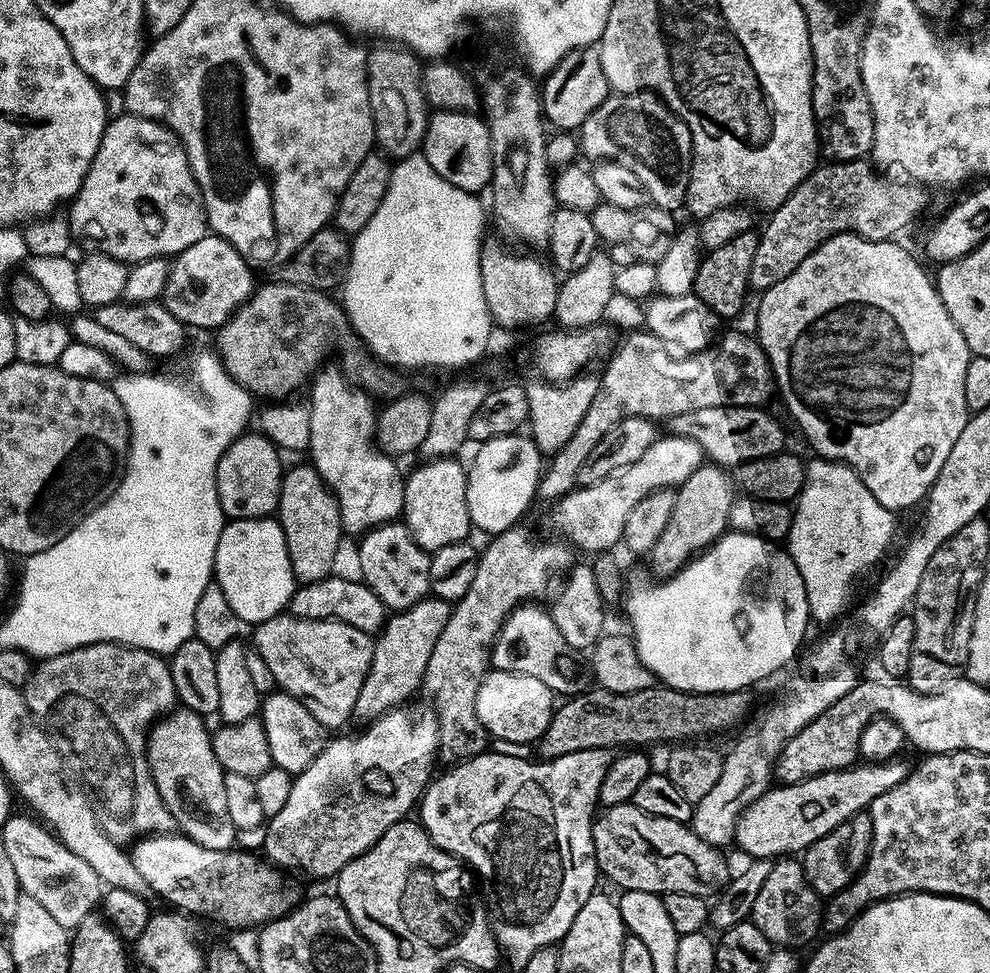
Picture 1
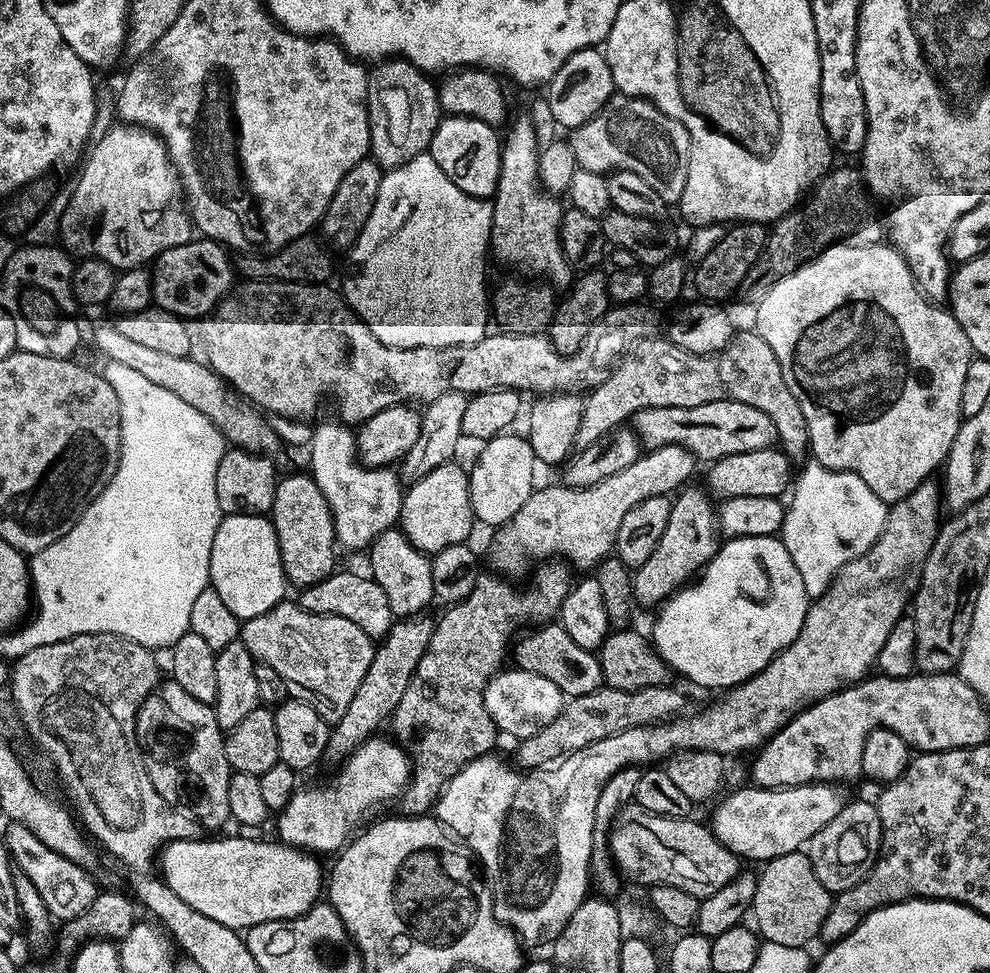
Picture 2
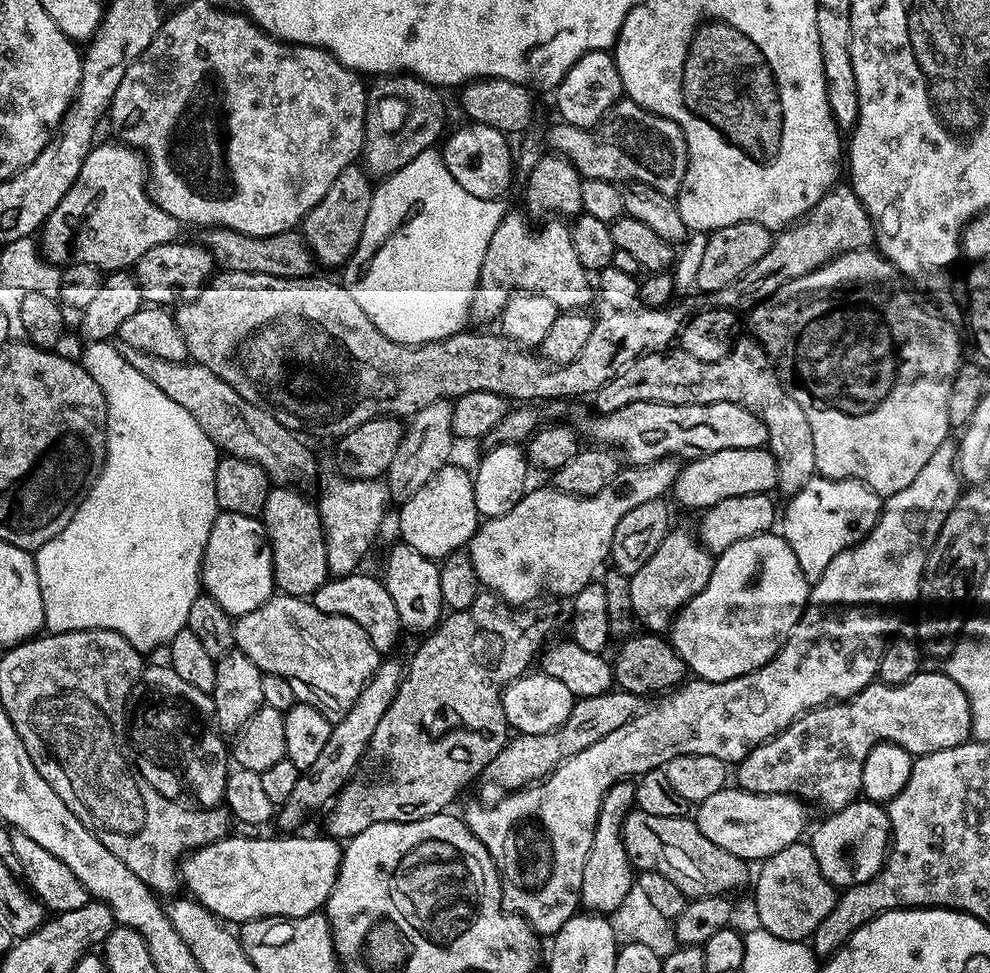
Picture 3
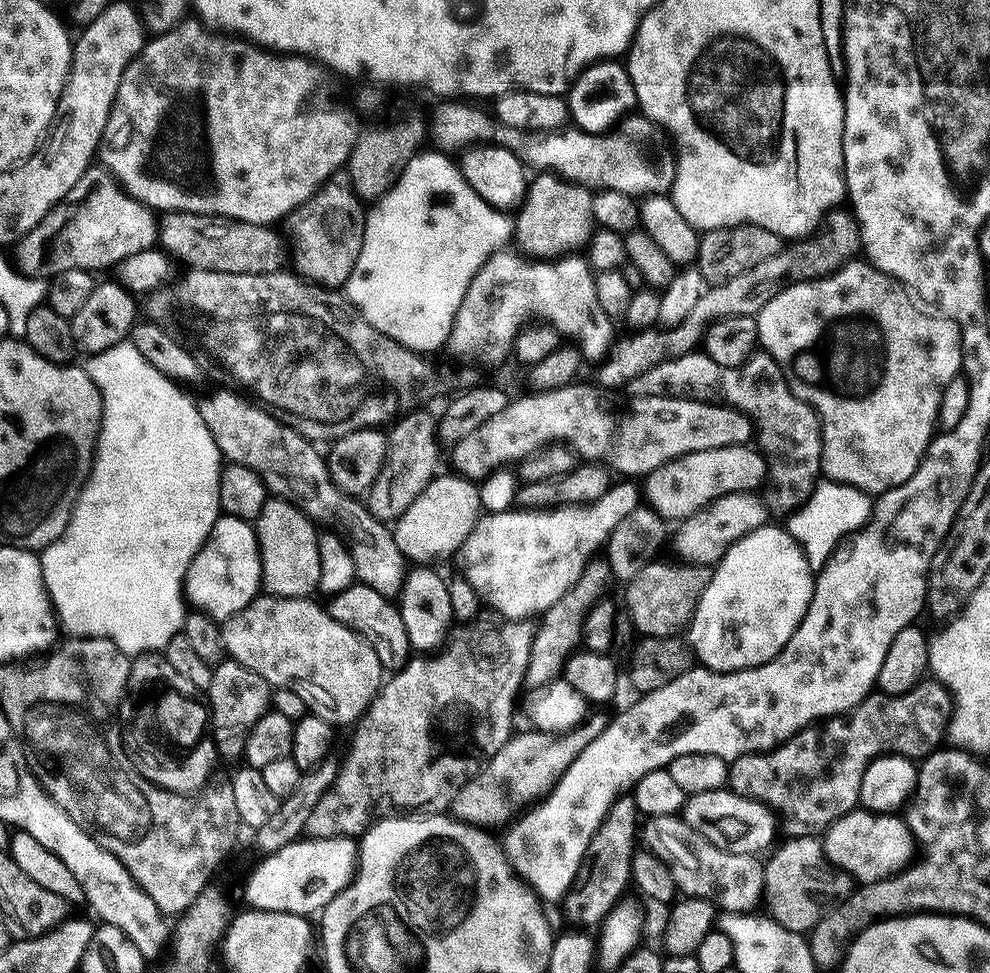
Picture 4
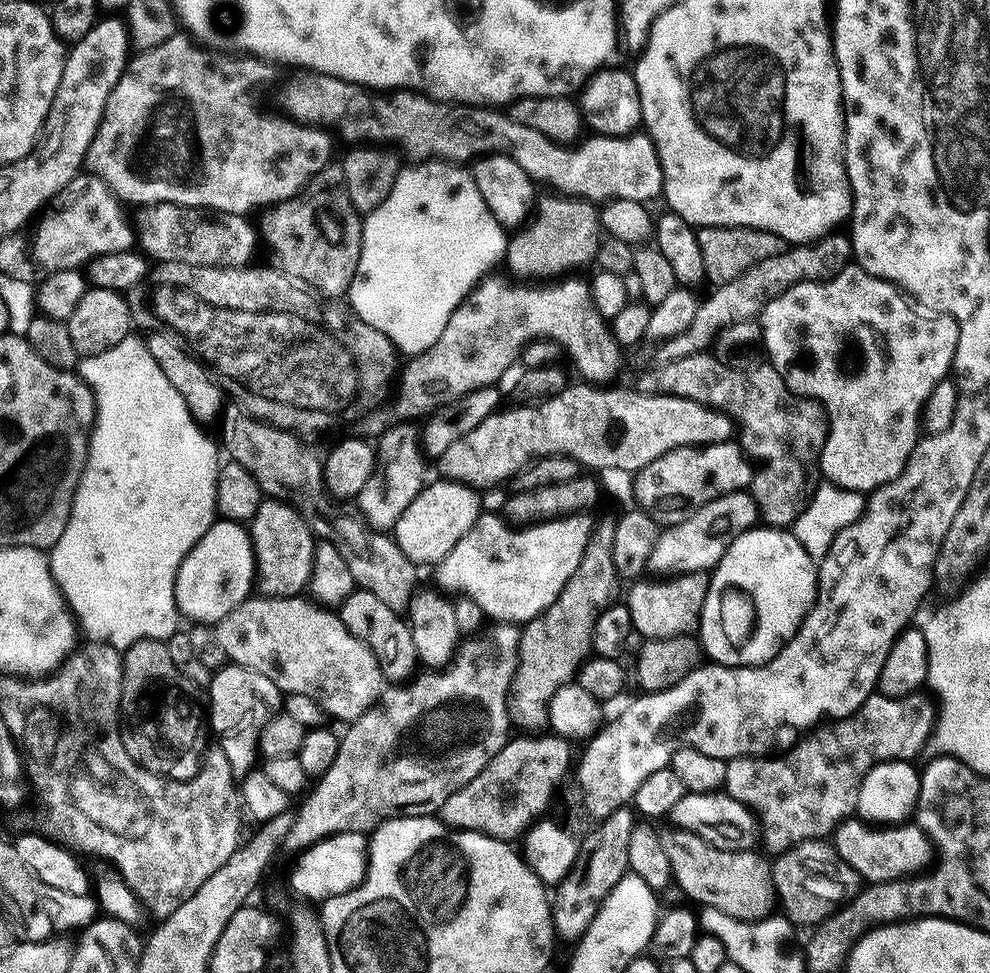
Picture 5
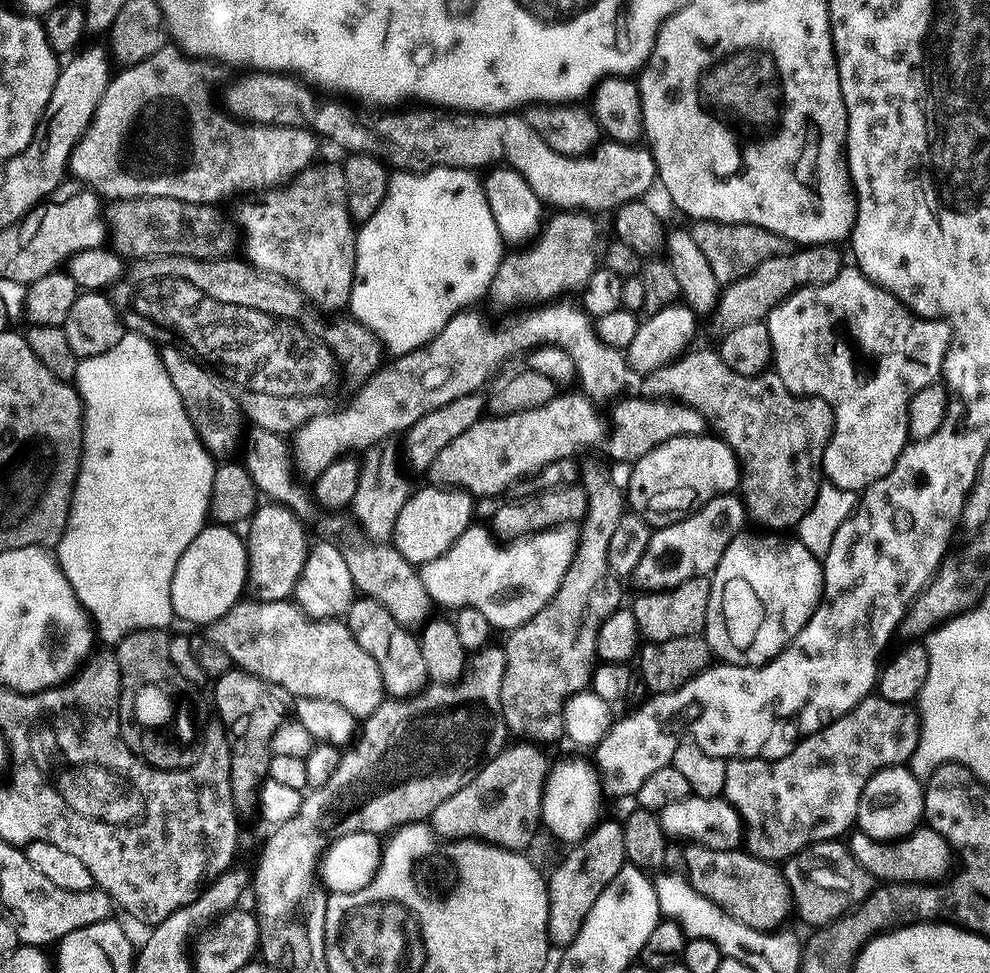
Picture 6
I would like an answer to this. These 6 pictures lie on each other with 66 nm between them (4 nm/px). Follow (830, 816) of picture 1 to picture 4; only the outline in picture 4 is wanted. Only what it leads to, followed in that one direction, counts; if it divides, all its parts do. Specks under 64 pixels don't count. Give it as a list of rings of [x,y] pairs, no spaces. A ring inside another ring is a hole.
[[[727,787],[706,790],[706,794],[687,797],[684,801],[682,818],[695,832],[702,834],[702,838],[714,842],[714,846],[727,852],[747,856],[756,856],[764,851],[767,853],[773,847],[772,839],[776,836],[776,828],[778,832],[776,812],[768,805],[740,796]]]

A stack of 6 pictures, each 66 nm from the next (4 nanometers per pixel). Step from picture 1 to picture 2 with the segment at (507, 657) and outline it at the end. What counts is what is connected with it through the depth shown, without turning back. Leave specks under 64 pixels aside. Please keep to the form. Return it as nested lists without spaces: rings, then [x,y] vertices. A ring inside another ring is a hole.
[[[559,622],[541,624],[525,632],[528,633],[521,640],[519,637],[514,644],[515,667],[519,671],[537,672],[542,674],[542,678],[550,678],[550,682],[554,682],[554,686],[562,689],[568,698],[590,694],[602,687],[604,675],[599,655],[578,646],[578,642],[574,642],[570,634],[566,634],[566,630]]]

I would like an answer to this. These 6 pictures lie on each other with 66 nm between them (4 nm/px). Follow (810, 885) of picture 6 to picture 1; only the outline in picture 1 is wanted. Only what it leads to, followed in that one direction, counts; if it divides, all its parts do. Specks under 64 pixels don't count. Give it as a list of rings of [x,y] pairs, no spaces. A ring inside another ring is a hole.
[[[780,858],[775,861],[750,917],[752,923],[766,934],[776,946],[796,946],[804,944],[822,928],[822,898],[812,889],[804,873],[804,865],[796,858]]]

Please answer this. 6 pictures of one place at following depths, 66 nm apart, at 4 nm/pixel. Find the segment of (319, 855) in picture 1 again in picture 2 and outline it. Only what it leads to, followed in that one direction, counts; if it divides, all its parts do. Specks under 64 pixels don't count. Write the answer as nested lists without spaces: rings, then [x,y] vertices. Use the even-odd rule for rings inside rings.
[[[370,738],[365,744],[358,746],[358,750],[351,752],[339,765],[340,772],[334,773],[325,784],[312,784],[309,788],[297,787],[288,805],[278,813],[277,820],[280,821],[276,824],[277,834],[275,835],[283,843],[291,844],[293,848],[311,850],[316,854],[321,854],[320,852],[339,853],[344,845],[353,839],[354,833],[363,829],[377,815],[375,812],[379,810],[383,800],[395,801],[408,786],[413,765],[409,753],[405,749],[403,752],[400,749],[403,747],[395,739],[380,739]]]

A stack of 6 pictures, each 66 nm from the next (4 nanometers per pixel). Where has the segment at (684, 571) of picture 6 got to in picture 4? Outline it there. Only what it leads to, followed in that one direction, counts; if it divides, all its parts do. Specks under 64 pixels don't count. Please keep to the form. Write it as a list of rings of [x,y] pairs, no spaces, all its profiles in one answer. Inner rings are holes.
[[[739,492],[726,494],[714,502],[710,502],[693,516],[687,516],[679,521],[676,532],[676,550],[683,561],[692,564],[707,564],[715,566],[720,559],[746,534],[765,527],[769,523],[770,513],[768,505],[763,499],[759,500],[756,492]]]

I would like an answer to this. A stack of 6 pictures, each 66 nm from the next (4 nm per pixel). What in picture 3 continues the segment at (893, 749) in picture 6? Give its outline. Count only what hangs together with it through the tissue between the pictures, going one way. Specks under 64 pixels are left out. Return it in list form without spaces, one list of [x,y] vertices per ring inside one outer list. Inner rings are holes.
[[[921,670],[901,684],[867,684],[856,696],[830,704],[812,708],[805,716],[800,716],[786,730],[746,754],[734,768],[734,780],[745,792],[758,794],[786,794],[801,801],[813,800],[821,804],[825,813],[831,814],[851,804],[862,792],[862,766],[876,744],[897,744],[913,756],[925,756],[950,746],[965,743],[972,736],[972,715],[970,702],[954,682],[942,670],[927,672]]]

